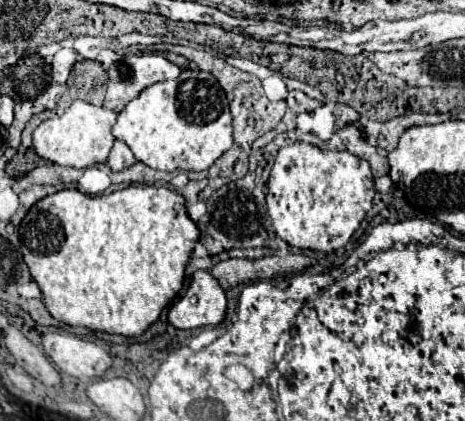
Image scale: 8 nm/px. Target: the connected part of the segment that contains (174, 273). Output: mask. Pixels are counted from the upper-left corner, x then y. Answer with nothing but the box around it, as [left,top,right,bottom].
[20,184,200,336]

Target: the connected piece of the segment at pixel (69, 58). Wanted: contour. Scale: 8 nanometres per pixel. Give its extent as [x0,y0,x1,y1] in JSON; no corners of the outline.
[52,48,76,84]

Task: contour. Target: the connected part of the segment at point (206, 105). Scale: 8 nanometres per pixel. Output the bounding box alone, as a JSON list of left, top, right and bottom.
[112,70,232,172]

